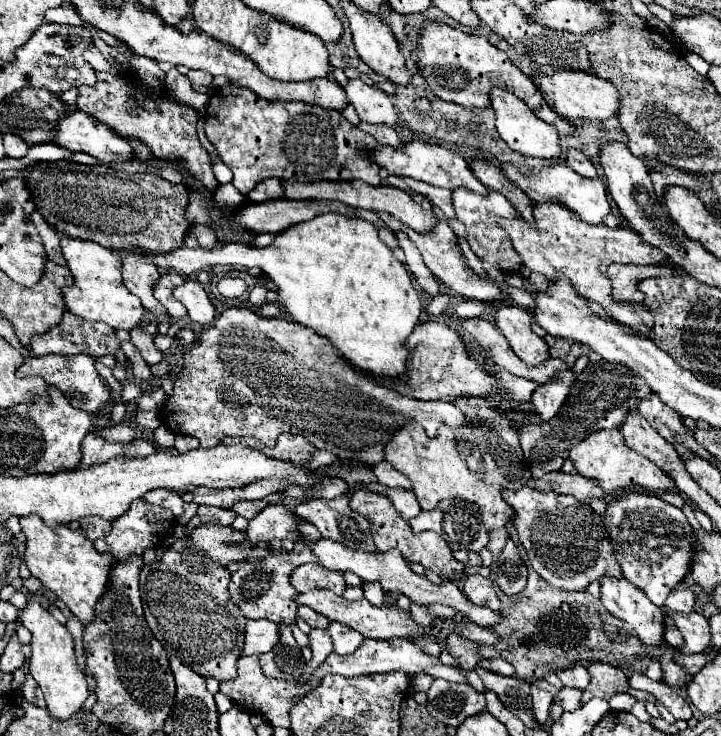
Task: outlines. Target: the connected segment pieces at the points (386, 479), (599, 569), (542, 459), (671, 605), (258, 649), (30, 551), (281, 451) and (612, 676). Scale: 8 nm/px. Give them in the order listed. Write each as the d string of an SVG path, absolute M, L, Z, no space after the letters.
M379 462L373 466L373 472L377 476L377 482L383 484L383 486L389 486L389 488L405 488L405 490L411 490L411 482L409 478L405 478L401 472L397 472L389 462Z
M529 486L517 492L503 492L503 498L515 510L513 524L527 550L533 570L551 586L561 590L585 590L601 576L623 578L621 566L613 556L605 524L591 506L583 506L571 496L539 492Z
M589 362L587 368L575 378L567 400L563 402L559 414L549 422L529 424L519 430L519 440L523 454L531 466L533 478L541 478L547 472L559 470L561 460L567 458L571 446L579 444L583 438L597 430L619 428L627 414L637 412L637 404L641 398L647 398L653 390L637 378L635 372L627 370L627 366L617 362Z
M679 584L665 600L665 608L673 610L673 612L681 612L681 614L689 614L695 610L695 594L685 586Z
M267 618L249 620L247 630L245 630L243 656L269 652L277 642L279 642L279 624L267 620Z
M21 518L23 534L27 536L25 564L31 576L41 580L45 588L55 592L55 596L77 616L83 624L89 624L97 616L99 598L107 592L111 566L115 564L113 554L101 554L93 548L93 542L81 530L69 530L67 526L49 528L39 518Z
M281 434L277 438L277 444L273 448L267 448L267 446L261 446L261 450L267 454L267 456L275 456L275 458L283 458L283 460L289 460L289 462L295 462L295 464L301 464L305 466L311 458L311 452L315 450L307 438L303 436L297 436L297 434Z
M595 662L587 668L589 676L591 676L591 682L589 686L583 690L583 704L597 696L597 698L603 698L603 700L609 700L613 694L619 694L619 692L627 692L629 690L629 684L627 684L627 676L623 674L621 668L615 668L615 666L607 666L603 662Z

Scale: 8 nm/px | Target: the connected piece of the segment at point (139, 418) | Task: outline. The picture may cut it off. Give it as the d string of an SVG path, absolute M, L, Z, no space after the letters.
M136 411L136 421L145 429L156 429L161 425L161 420L156 411Z

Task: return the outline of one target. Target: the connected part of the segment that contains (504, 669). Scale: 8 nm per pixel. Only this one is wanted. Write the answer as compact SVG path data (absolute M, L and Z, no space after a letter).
M493 658L493 660L481 660L479 666L495 672L495 674L501 674L501 676L515 676L515 668L503 660L503 658Z

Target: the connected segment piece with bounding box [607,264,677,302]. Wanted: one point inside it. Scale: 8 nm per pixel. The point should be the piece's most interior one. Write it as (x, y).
(625, 277)

